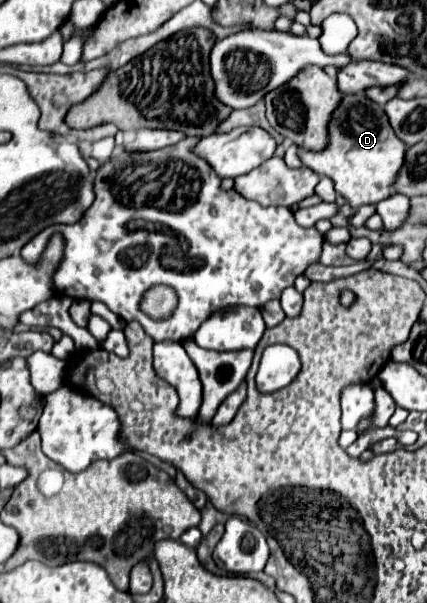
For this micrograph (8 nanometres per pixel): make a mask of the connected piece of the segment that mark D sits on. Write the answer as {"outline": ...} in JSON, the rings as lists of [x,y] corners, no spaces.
{"outline":[[[364,93],[344,95],[328,123],[328,145],[322,151],[298,151],[302,165],[312,169],[320,177],[334,181],[336,193],[340,193],[354,209],[366,203],[378,203],[394,193],[392,183],[402,167],[402,155],[406,145],[396,137],[388,123],[384,107],[370,101]]]}

